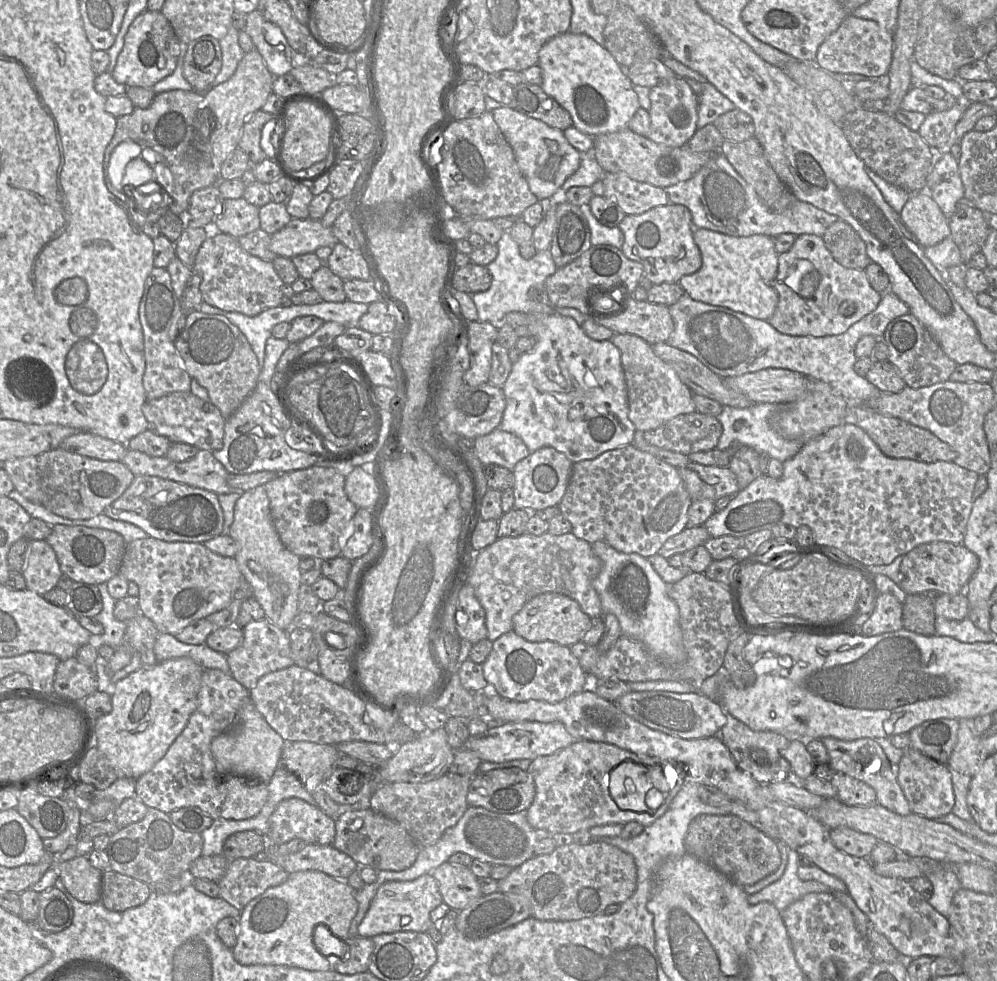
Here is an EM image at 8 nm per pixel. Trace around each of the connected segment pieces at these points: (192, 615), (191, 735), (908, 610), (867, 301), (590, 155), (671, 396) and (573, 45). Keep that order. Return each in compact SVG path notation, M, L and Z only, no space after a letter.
M150 536L126 544L118 575L138 585L140 614L150 619L160 633L174 636L193 621L225 608L233 598L235 586L243 578L234 557L216 554L203 543L166 542Z
M204 668L197 696L197 708L166 754L153 768L136 780L136 795L149 808L167 814L194 806L213 819L249 819L256 816L268 799L268 784L242 776L222 776L216 770L211 753L214 738L237 721L241 706L250 700L249 690L219 669Z
M922 594L907 595L902 604L903 628L920 635L933 636L935 617L932 601Z
M812 234L797 236L790 250L778 255L778 272L774 288L778 294L778 303L767 321L780 333L792 336L822 337L842 334L873 312L882 297L869 283L865 270L840 265L825 246L823 238Z
M594 146L591 150L581 153L579 168L569 176L563 185L551 197L554 204L566 202L566 192L571 187L585 186L591 187L596 181L601 180L603 168L595 159Z
M614 334L610 341L621 354L629 407L628 417L636 430L653 430L678 415L696 410L692 391L680 380L672 367L655 355L652 345L632 334Z
M565 32L547 41L538 53L542 90L567 110L573 126L592 137L627 129L640 108L633 83L605 47L585 34Z

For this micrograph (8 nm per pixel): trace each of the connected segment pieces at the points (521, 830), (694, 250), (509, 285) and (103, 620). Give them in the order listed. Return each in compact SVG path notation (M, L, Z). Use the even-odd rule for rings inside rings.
M468 807L457 824L448 828L436 843L420 847L415 862L409 868L401 871L379 870L375 882L365 884L361 889L355 891L358 910L350 925L349 938L358 936L358 926L367 913L378 888L383 883L409 881L424 874L431 874L435 868L448 862L449 857L458 852L465 853L481 862L490 863L492 866L516 868L535 856L534 851L540 839L550 838L550 836L550 833L534 829L527 820L526 812L497 814L481 807Z
M669 203L642 214L625 215L618 227L624 235L621 251L630 260L643 265L643 275L653 284L678 283L681 277L697 272L702 266L701 252L693 239L691 212L684 205Z
M504 231L500 240L496 244L498 254L494 261L486 267L492 276L492 282L489 289L475 294L469 294L476 306L479 322L490 322L491 324L500 324L505 315L509 312L523 312L529 314L554 314L573 318L581 327L584 321L589 318L572 307L554 307L550 303L541 303L534 301L529 297L529 290L545 290L542 285L545 280L554 274L557 266L554 263L550 250L537 252L531 259L524 259L519 252L519 245L512 239L509 231Z
M107 583L97 585L102 597L102 610L96 618L104 628L102 634L92 634L89 644L96 649L103 645L113 647L115 650L123 644L126 622L117 620L114 616L116 600L110 595Z

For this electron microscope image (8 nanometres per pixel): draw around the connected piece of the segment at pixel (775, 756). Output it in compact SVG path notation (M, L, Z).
M726 713L727 722L718 733L718 738L728 748L737 766L749 773L757 782L769 784L778 781L796 781L790 765L780 751L787 746L788 739L772 731L754 731Z

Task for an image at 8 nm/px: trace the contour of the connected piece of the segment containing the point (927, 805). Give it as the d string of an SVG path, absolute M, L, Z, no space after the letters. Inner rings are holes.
M907 748L898 764L896 779L913 814L938 820L952 812L955 796L947 765L939 763L913 748Z

